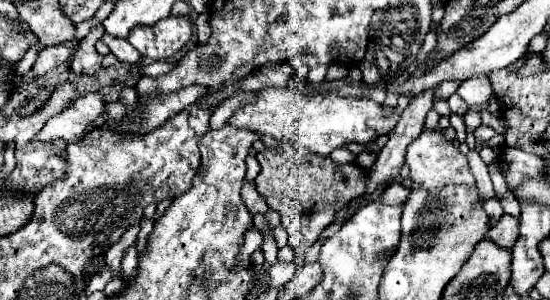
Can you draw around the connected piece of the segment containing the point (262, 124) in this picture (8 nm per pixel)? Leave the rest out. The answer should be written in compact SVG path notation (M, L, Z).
M293 86L285 88L265 88L259 92L255 104L239 108L229 124L237 128L249 128L263 136L273 136L275 140L289 140L295 146L307 150L309 154L329 156L335 148L341 148L349 142L369 144L375 140L377 132L367 126L369 118L389 118L397 114L397 108L385 110L383 104L369 98L343 98L343 96L299 96Z

